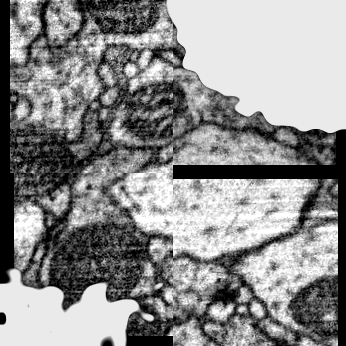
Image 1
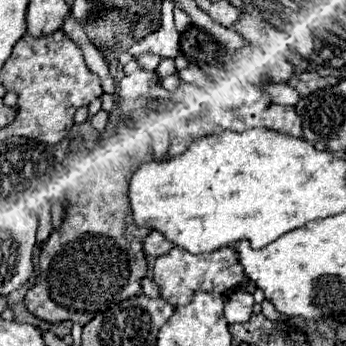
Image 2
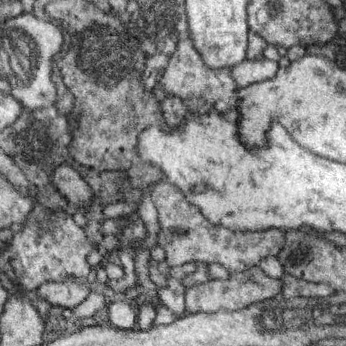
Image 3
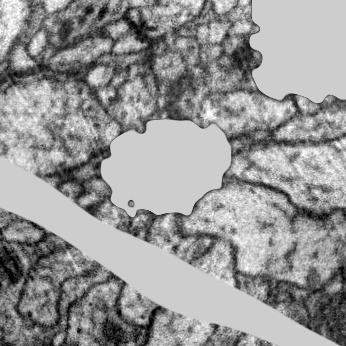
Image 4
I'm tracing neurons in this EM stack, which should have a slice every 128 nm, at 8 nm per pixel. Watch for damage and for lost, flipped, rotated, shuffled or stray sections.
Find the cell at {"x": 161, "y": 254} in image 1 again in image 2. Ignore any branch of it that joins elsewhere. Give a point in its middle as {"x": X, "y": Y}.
{"x": 155, "y": 246}

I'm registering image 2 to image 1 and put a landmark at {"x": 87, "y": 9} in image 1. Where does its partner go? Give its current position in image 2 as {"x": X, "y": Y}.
{"x": 72, "y": 13}

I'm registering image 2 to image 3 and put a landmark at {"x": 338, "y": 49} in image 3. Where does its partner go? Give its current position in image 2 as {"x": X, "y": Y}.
{"x": 317, "y": 324}

